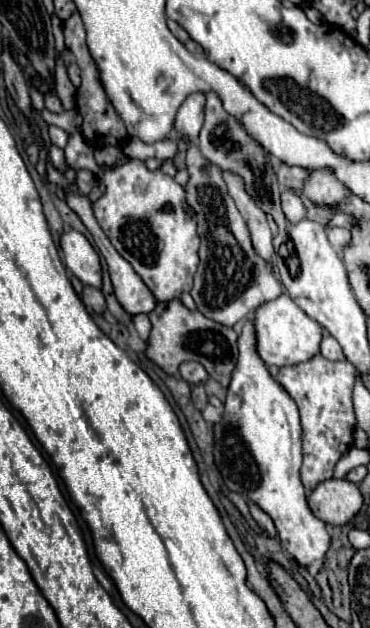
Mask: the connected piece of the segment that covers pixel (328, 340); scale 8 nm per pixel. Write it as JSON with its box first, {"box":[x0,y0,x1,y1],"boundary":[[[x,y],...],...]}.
{"box":[321,336,343,360],"boundary":[[[323,336],[321,340],[321,354],[327,358],[327,360],[343,360],[343,352],[341,352],[341,346],[337,344],[337,340],[333,336]]]}

